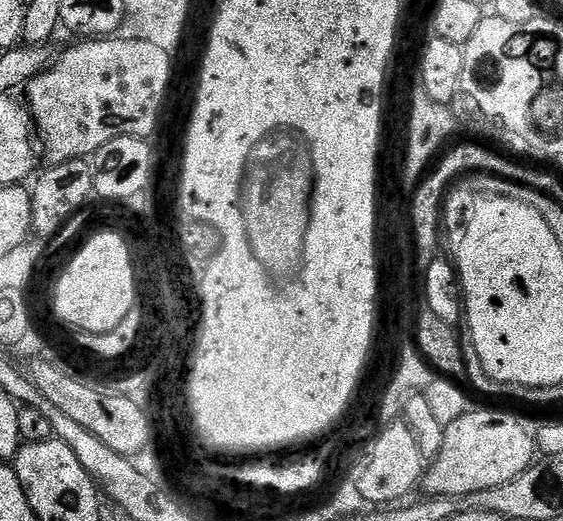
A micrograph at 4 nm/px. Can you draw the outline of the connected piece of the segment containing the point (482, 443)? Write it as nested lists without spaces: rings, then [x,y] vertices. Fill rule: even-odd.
[[[468,409],[460,418],[445,424],[444,445],[439,456],[425,468],[421,486],[426,487],[427,496],[457,497],[481,490],[496,489],[506,482],[520,477],[536,463],[536,439],[520,420],[506,411],[474,411]]]

